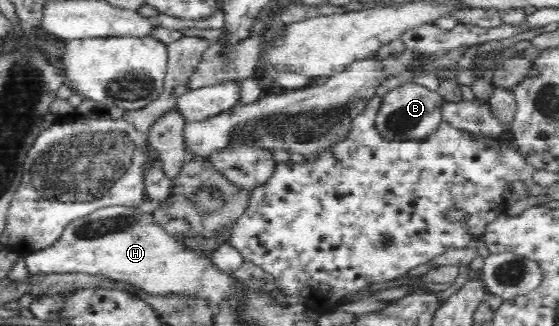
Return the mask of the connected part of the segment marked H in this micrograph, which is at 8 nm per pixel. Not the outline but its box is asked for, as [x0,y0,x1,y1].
[23,207,234,306]

